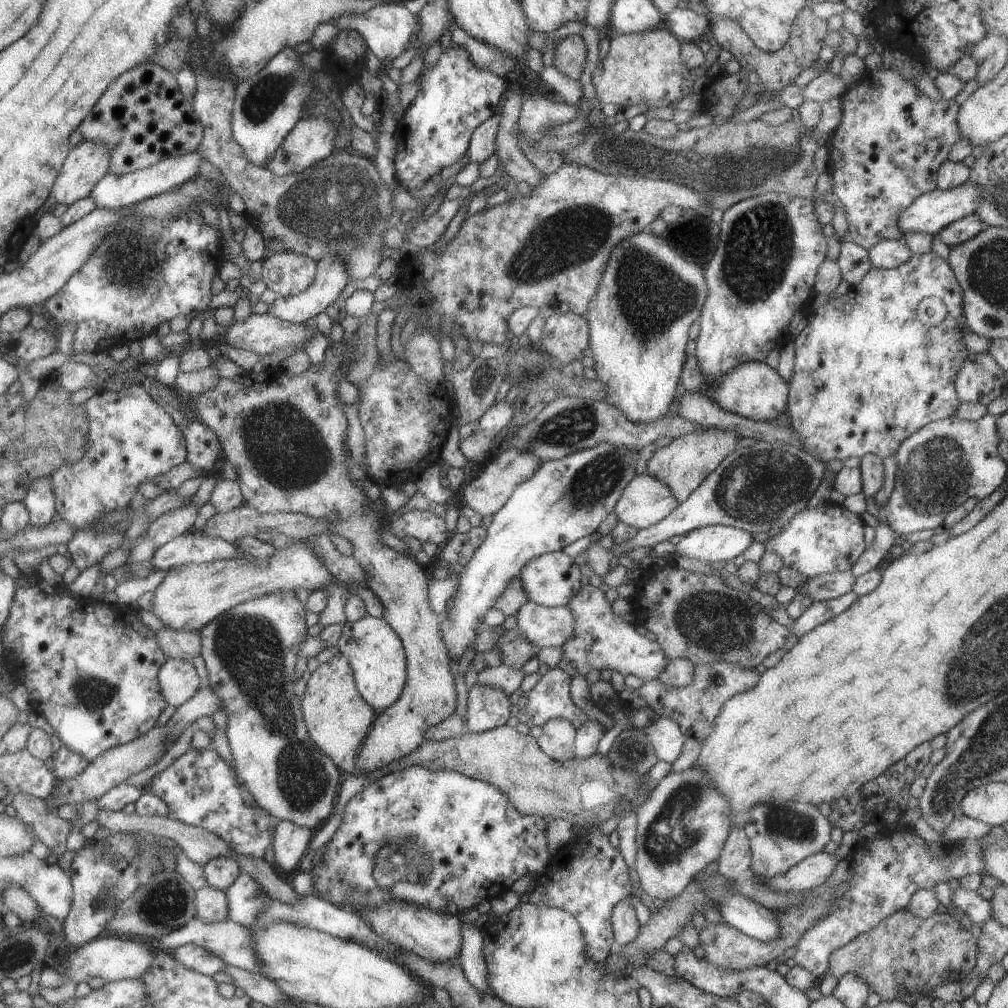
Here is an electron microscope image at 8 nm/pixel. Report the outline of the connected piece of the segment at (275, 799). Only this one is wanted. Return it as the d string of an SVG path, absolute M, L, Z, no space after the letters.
M275 590L245 600L221 612L200 628L199 654L207 669L207 684L217 700L221 700L219 710L223 710L228 720L224 732L238 780L251 794L254 802L277 821L287 820L314 832L332 816L341 780L340 770L311 742L300 700L295 695L294 683L291 681L299 646L308 637L305 611L304 604L295 598L293 591Z

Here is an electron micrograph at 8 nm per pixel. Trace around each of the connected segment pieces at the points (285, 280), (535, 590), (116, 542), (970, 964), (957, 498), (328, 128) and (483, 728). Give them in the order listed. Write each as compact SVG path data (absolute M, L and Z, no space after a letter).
M291 251L274 253L262 260L260 277L266 288L285 298L309 288L317 261Z
M562 551L545 552L535 558L531 558L521 570L517 578L521 582L521 588L529 601L544 607L565 606L581 585L582 574L573 562L573 557L563 554Z
M132 384L117 392L97 391L91 398L85 400L83 408L85 408L88 421L87 444L89 446L85 454L75 464L71 466L63 464L49 475L51 484L53 484L53 492L55 492L55 510L60 518L73 528L73 536L62 551L67 554L72 565L79 571L89 568L91 564L99 564L105 554L113 552L123 542L124 534L121 534L119 530L99 532L93 528L93 524L107 512L125 510L141 482L149 482L155 476L167 472L174 466L179 466L186 460L186 446L178 426L173 423L171 416L150 398L141 384Z
M901 909L887 916L875 928L833 949L826 974L838 979L851 972L865 980L869 992L877 993L881 1001L895 999L912 1005L935 986L964 982L973 973L976 958L976 939L953 916L933 913L922 919Z
M981 412L981 415L978 418L973 418L971 420L959 419L956 415L951 415L944 419L925 424L925 426L919 428L917 432L911 434L909 438L905 438L905 440L899 444L894 454L895 462L897 462L894 487L887 499L887 504L883 506L883 510L881 511L881 517L886 520L886 523L891 527L891 530L894 530L897 535L906 535L919 530L932 529L938 531L938 529L942 527L942 522L945 516L947 516L947 512L949 512L952 508L957 508L957 506L959 506L959 504L963 504L967 498L985 498L985 496L989 496L993 490L997 490L997 488L1005 482L1005 478L1007 478L1007 464L1005 464L1005 462L999 458L999 454L997 454L997 444L1000 440L997 438L995 418L995 415L990 415L986 412Z
M305 116L294 124L293 128L283 138L277 150L267 160L265 168L275 176L289 175L290 173L301 172L309 166L313 166L318 160L329 156L335 150L333 136L337 134L337 126L331 124L325 116Z
M489 686L469 688L466 699L465 729L481 734L505 725L509 718L509 697Z

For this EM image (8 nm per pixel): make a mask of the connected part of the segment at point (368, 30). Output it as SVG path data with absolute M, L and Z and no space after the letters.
M382 4L370 8L367 12L361 12L361 14L339 16L337 20L333 20L333 25L337 28L349 28L357 31L368 50L371 50L384 65L389 65L393 58L397 58L409 48L413 38L418 34L417 20L417 15L409 12L401 4Z

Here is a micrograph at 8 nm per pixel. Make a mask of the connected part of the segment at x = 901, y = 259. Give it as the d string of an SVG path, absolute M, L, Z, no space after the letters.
M903 237L881 240L868 250L871 266L887 270L905 264L905 261L909 260L911 255Z

